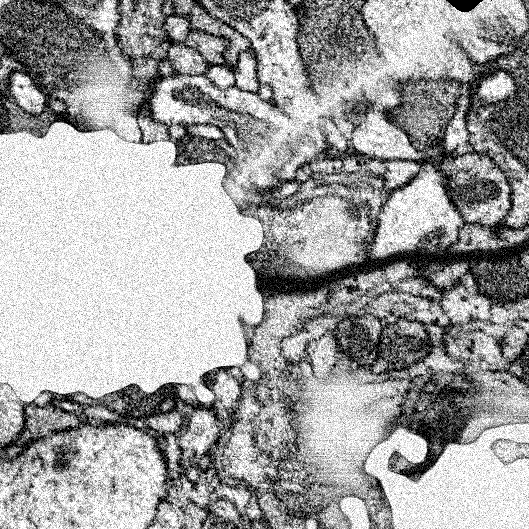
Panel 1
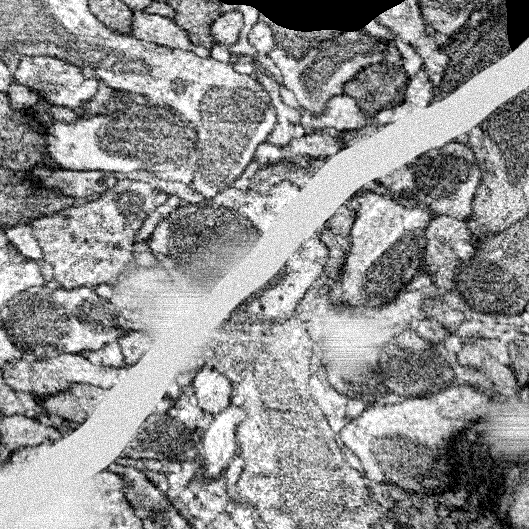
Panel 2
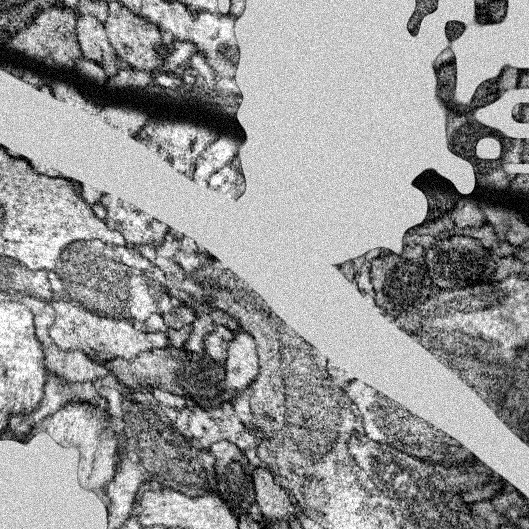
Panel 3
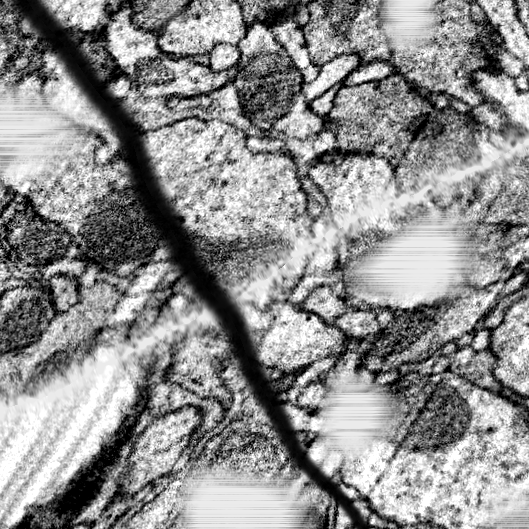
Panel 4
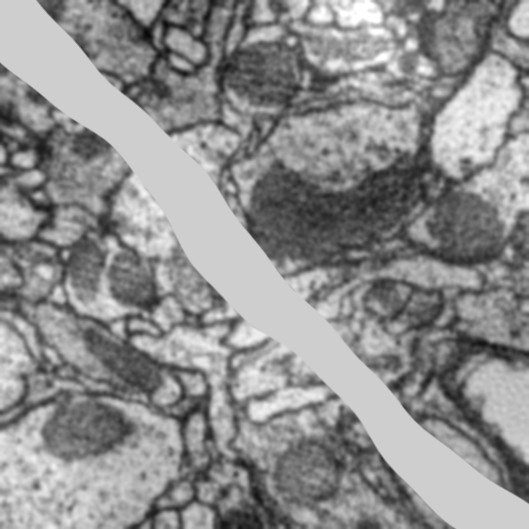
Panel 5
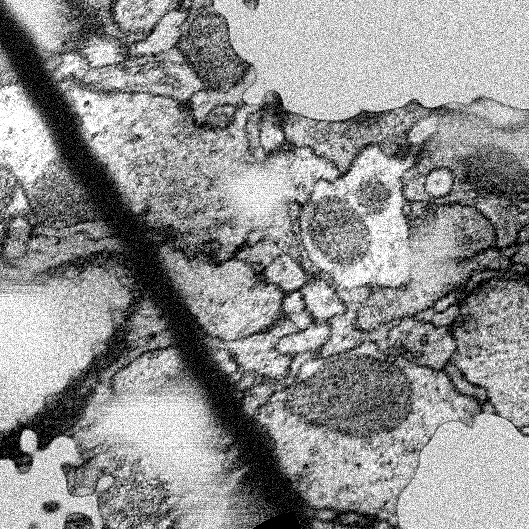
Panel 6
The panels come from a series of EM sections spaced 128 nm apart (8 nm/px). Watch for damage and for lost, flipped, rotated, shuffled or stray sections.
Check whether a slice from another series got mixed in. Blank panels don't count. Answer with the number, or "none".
none

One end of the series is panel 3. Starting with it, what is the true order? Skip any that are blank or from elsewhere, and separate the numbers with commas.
3, 2, 1, 5, 4, 6

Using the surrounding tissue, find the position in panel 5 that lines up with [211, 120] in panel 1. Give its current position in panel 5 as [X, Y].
[268, 31]

